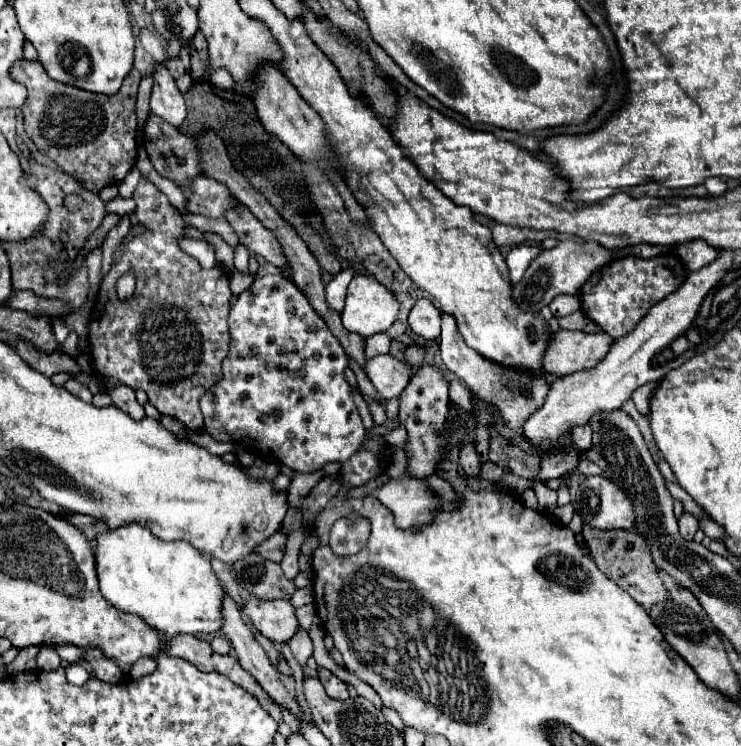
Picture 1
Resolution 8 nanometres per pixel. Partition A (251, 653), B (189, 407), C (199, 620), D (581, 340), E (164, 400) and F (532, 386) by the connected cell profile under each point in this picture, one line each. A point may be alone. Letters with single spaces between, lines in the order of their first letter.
A
B E
C
D
F

